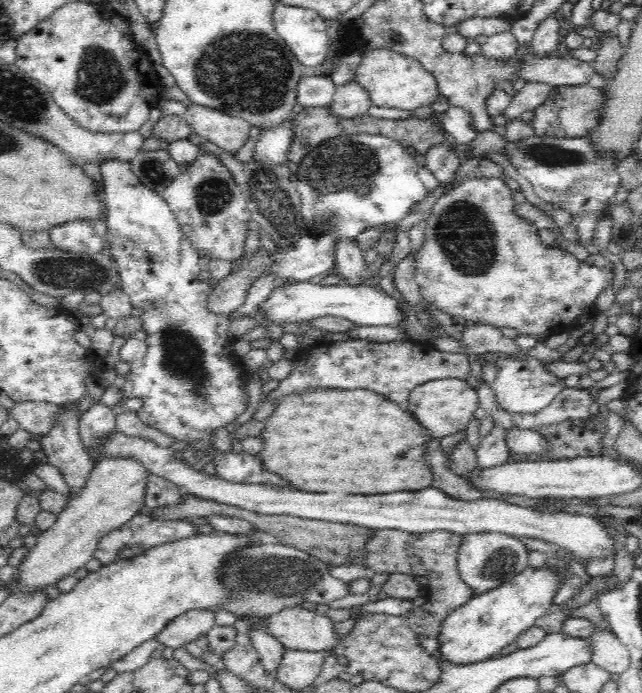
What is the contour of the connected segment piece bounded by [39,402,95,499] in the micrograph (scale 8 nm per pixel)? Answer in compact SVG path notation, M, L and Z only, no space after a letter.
M79 402L59 406L60 412L55 416L55 423L52 428L39 439L41 450L47 456L48 463L60 469L64 479L66 479L66 483L68 483L68 487L70 487L68 499L76 496L84 488L88 476L91 475L90 471L95 465L79 433L79 420L81 418L79 406Z

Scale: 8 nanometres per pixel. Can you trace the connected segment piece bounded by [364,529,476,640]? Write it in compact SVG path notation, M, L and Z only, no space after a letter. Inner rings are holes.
M375 529L373 537L366 544L366 554L364 554L364 564L372 568L376 573L402 573L410 575L426 576L429 580L430 596L425 604L414 608L406 617L409 628L418 636L430 636L438 640L440 628L444 624L444 619L448 618L456 608L463 606L476 595L473 590L459 577L457 569L457 558L463 536L459 534L439 530L434 532L409 533L397 531L396 529Z

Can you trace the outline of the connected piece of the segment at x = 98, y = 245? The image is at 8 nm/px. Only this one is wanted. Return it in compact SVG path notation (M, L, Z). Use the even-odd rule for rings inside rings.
M74 219L66 224L54 226L50 230L50 239L52 239L52 247L75 255L107 252L107 239L100 237L94 231L93 224L86 219Z

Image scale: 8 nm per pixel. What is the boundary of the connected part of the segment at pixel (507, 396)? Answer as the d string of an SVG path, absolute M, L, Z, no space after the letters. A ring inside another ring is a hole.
M483 352L481 357L498 366L498 374L490 384L495 394L496 405L506 412L536 414L547 408L565 389L564 379L558 378L546 369L546 363L526 354L524 359L516 354Z

